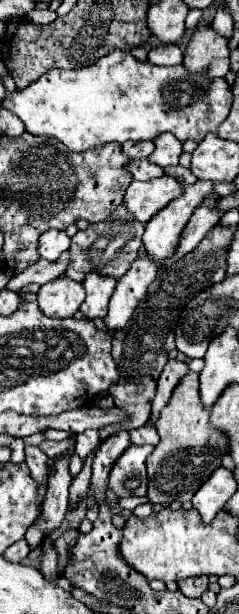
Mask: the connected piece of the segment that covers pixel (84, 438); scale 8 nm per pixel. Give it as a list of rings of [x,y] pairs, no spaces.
[[[85,431],[85,433],[79,433],[75,439],[77,439],[77,445],[75,445],[75,451],[85,459],[89,453],[91,453],[91,449],[95,449],[97,447],[97,443],[99,443],[99,437],[97,437],[99,433],[97,431]]]

